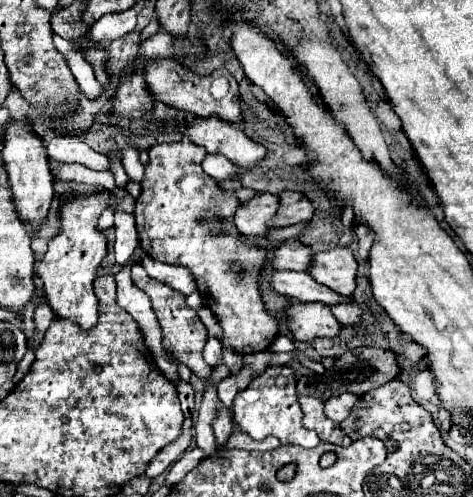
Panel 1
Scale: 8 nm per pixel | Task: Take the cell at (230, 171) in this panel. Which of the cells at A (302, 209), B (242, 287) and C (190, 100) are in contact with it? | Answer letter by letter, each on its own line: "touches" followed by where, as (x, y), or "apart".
A: apart
B: touches (205, 172)
C: apart

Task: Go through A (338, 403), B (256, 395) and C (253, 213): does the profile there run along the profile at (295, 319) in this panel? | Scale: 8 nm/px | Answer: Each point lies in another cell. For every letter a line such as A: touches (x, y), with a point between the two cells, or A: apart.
A: apart
B: apart
C: apart

